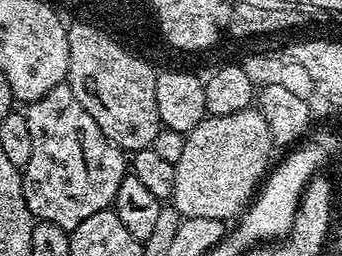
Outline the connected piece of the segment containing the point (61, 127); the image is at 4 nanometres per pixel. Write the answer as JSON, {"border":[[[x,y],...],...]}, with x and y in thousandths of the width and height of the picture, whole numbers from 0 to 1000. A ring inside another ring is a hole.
{"border":[[[202,324],[167,328],[114,391],[85,395],[73,410],[70,449],[82,512],[94,523],[94,617],[82,617],[82,648],[64,672],[64,754],[102,863],[152,867],[205,910],[234,883],[234,867],[246,867],[246,852],[313,824],[330,801],[351,711],[374,680],[374,625],[357,582],[339,574],[292,508],[281,461],[234,414]]]}

